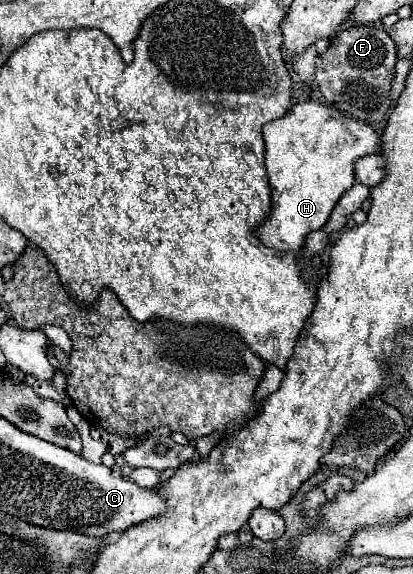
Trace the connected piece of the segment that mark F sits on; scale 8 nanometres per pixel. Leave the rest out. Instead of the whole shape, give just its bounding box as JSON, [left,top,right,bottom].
[314,26,396,124]

